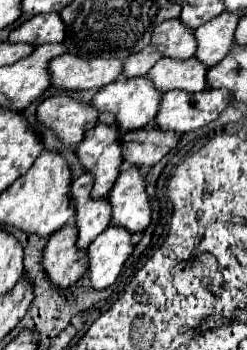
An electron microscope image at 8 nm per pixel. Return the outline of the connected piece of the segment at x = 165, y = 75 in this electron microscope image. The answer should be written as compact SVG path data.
M161 58L149 72L147 80L165 94L169 90L183 90L183 92L199 92L205 88L205 74L207 66L203 66L197 58L189 58L187 62L173 62L171 58Z

